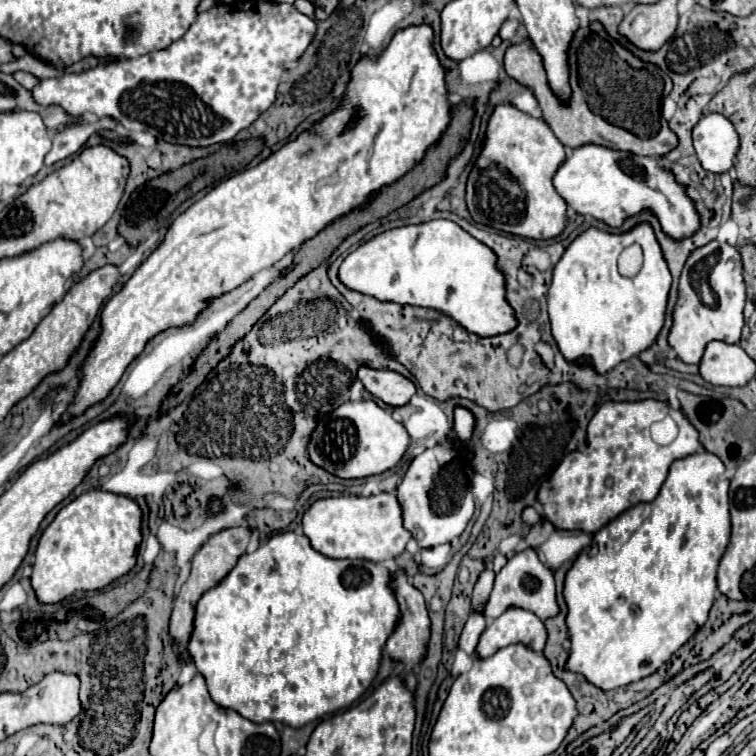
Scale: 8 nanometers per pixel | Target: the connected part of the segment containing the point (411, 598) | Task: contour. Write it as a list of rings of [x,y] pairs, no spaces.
[[[397,570],[395,572],[395,580],[393,580],[393,588],[395,588],[395,594],[397,594],[397,602],[401,606],[401,620],[395,628],[395,632],[389,636],[387,640],[387,654],[393,662],[399,662],[403,664],[405,668],[413,668],[415,664],[419,664],[425,654],[427,654],[427,646],[429,646],[429,638],[431,638],[431,622],[429,622],[429,614],[427,614],[427,606],[425,606],[425,600],[421,596],[421,592],[409,584],[407,576]]]

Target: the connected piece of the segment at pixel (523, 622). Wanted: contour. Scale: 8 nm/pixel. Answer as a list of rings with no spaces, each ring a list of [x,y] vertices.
[[[511,608],[511,610],[505,610],[491,624],[487,624],[477,644],[477,656],[489,658],[499,648],[505,648],[517,642],[523,642],[531,646],[535,652],[541,652],[547,642],[547,628],[533,612]]]

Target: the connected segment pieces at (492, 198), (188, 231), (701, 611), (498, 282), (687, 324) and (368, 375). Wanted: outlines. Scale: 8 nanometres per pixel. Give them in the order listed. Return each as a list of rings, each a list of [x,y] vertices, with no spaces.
[[[511,104],[497,106],[487,126],[483,150],[467,180],[467,208],[473,220],[521,238],[559,236],[565,230],[567,202],[557,194],[553,176],[565,158],[563,144],[543,120]]]
[[[429,24],[407,26],[395,32],[387,48],[377,58],[363,54],[357,60],[351,68],[345,94],[333,112],[315,122],[309,130],[301,132],[295,140],[283,144],[261,164],[245,168],[243,172],[223,180],[177,216],[161,246],[135,270],[121,292],[105,304],[101,312],[103,332],[81,368],[81,386],[61,420],[81,414],[85,408],[103,400],[119,382],[133,358],[141,354],[147,340],[157,332],[193,322],[209,298],[221,296],[255,276],[259,270],[273,266],[293,248],[299,248],[305,240],[321,232],[327,224],[359,208],[373,192],[393,184],[399,176],[405,176],[415,164],[419,164],[425,152],[441,140],[451,122],[451,102],[445,86],[445,74],[447,70],[441,66],[433,48],[433,28]]]
[[[699,450],[683,460],[675,460],[671,464],[669,476],[663,482],[657,498],[653,502],[641,502],[637,506],[627,508],[625,512],[621,512],[615,520],[611,520],[609,524],[605,524],[595,536],[589,548],[585,548],[577,560],[573,562],[573,566],[569,568],[567,576],[565,576],[565,588],[563,588],[563,596],[565,602],[569,606],[567,612],[567,628],[569,628],[569,638],[571,638],[571,656],[565,664],[567,670],[571,672],[579,672],[583,674],[591,684],[599,686],[601,690],[613,690],[619,686],[627,686],[631,682],[637,682],[645,676],[651,676],[653,672],[657,672],[661,668],[661,664],[665,664],[707,620],[711,604],[715,600],[715,592],[717,592],[717,566],[719,560],[729,544],[729,536],[731,536],[731,518],[729,518],[729,498],[727,498],[727,490],[729,490],[729,480],[725,478],[725,466],[723,462],[707,452],[707,450]]]
[[[429,220],[381,232],[353,250],[341,262],[337,276],[347,288],[365,296],[443,312],[481,338],[507,334],[519,324],[505,298],[507,282],[497,268],[495,252],[451,220]]]
[[[717,240],[697,248],[687,258],[687,264],[681,272],[679,300],[673,312],[673,328],[669,332],[671,348],[683,362],[699,364],[711,340],[739,344],[743,330],[743,306],[745,280],[739,250],[727,242]]]
[[[361,366],[359,380],[375,398],[395,408],[405,406],[415,394],[415,384],[391,370],[373,370],[373,368]]]

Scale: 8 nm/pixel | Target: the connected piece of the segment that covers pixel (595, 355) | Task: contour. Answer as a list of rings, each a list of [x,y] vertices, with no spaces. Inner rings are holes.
[[[641,224],[627,234],[607,234],[597,228],[585,230],[557,262],[547,294],[551,334],[559,352],[571,364],[591,360],[597,374],[605,374],[631,356],[639,356],[657,340],[665,324],[669,288],[671,272],[649,224]],[[631,244],[643,248],[643,268],[637,276],[623,278],[617,272],[617,258]]]

